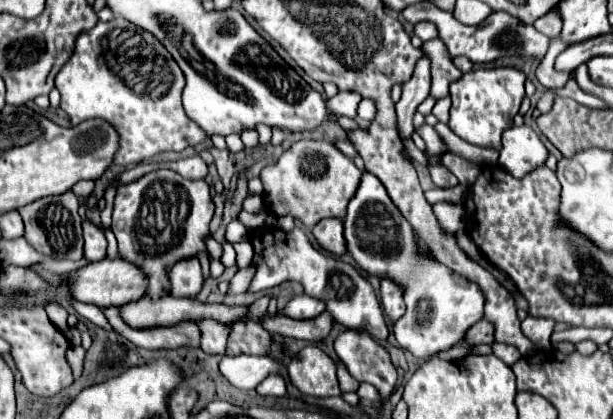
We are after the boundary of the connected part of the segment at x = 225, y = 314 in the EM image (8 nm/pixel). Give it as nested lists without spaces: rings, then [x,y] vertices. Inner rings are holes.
[[[165,295],[161,299],[141,299],[139,303],[127,303],[127,307],[119,307],[123,311],[123,319],[131,323],[131,327],[153,327],[155,323],[179,323],[191,319],[231,319],[231,323],[239,321],[239,315],[247,313],[247,307],[225,307],[225,305],[207,305],[195,299],[179,299],[173,295]]]

